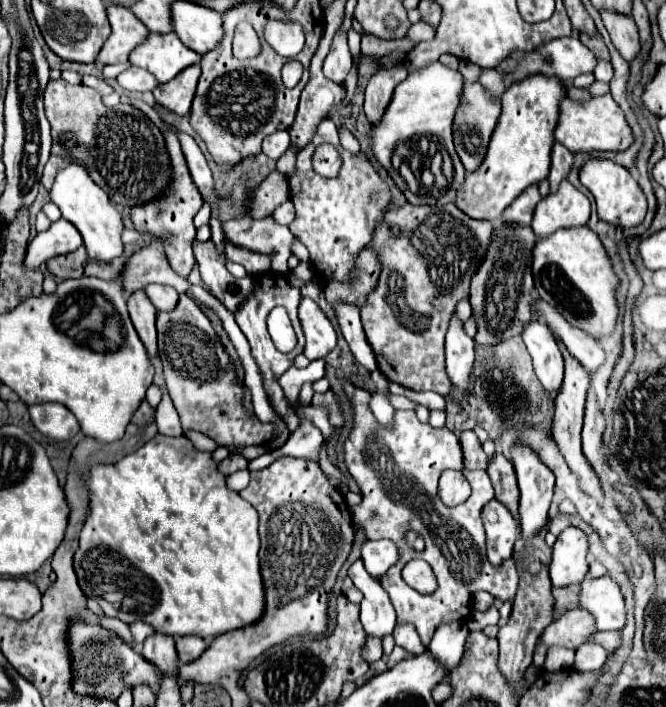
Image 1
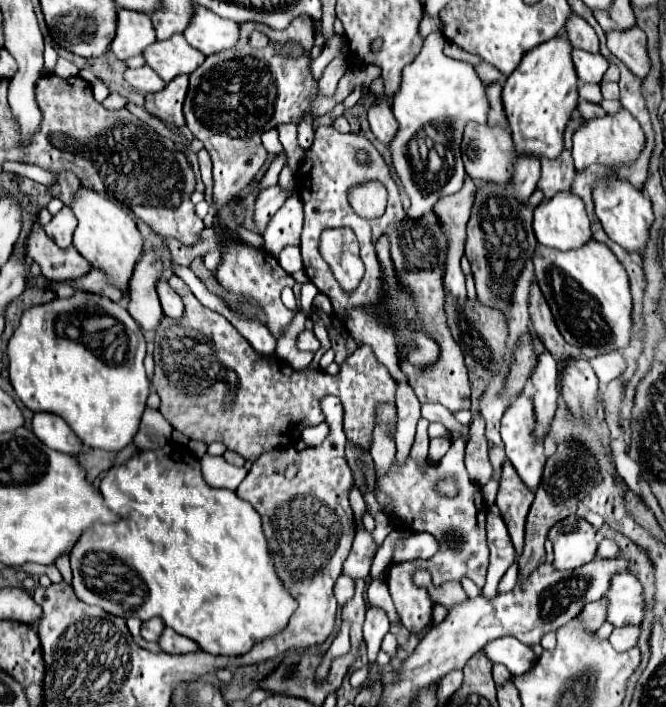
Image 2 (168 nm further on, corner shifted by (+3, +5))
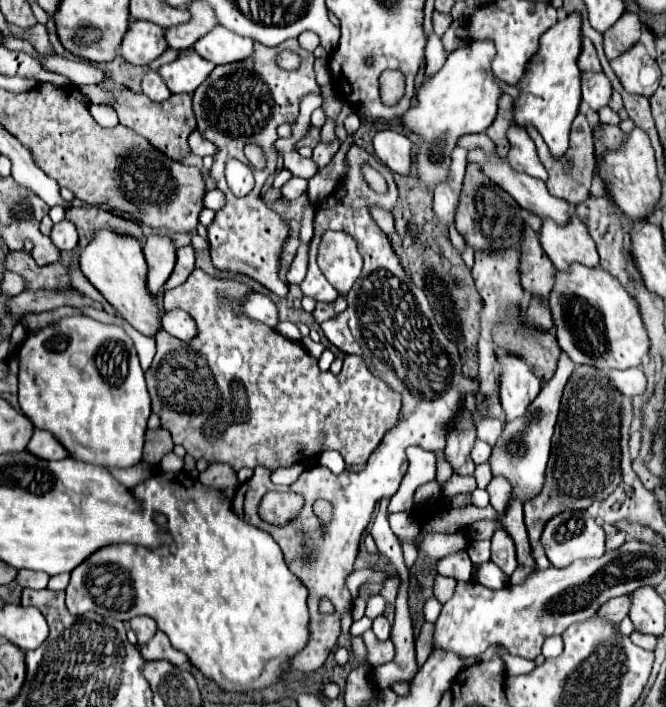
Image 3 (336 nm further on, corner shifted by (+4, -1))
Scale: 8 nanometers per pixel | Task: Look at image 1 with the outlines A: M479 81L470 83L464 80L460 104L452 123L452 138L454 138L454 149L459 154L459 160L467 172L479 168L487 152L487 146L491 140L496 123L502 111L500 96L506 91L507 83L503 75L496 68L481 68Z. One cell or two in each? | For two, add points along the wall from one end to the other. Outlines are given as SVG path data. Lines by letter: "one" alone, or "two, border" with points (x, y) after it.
A: two, border (478, 81), (492, 95), (499, 98)

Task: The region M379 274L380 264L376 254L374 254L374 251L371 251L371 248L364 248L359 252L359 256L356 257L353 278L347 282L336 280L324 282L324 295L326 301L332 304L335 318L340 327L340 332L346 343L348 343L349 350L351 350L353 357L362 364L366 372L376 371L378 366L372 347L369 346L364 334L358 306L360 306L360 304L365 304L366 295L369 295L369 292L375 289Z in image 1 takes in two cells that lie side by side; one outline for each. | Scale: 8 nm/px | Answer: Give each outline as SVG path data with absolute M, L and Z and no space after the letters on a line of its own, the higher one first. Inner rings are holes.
M364 248L356 257L353 278L347 282L329 281L324 282L324 295L330 304L336 301L344 301L352 305L365 304L366 295L373 291L380 274L379 260L371 251Z
M336 301L332 303L332 308L340 332L348 343L355 360L362 364L366 372L376 371L378 369L376 358L364 334L358 306Z

